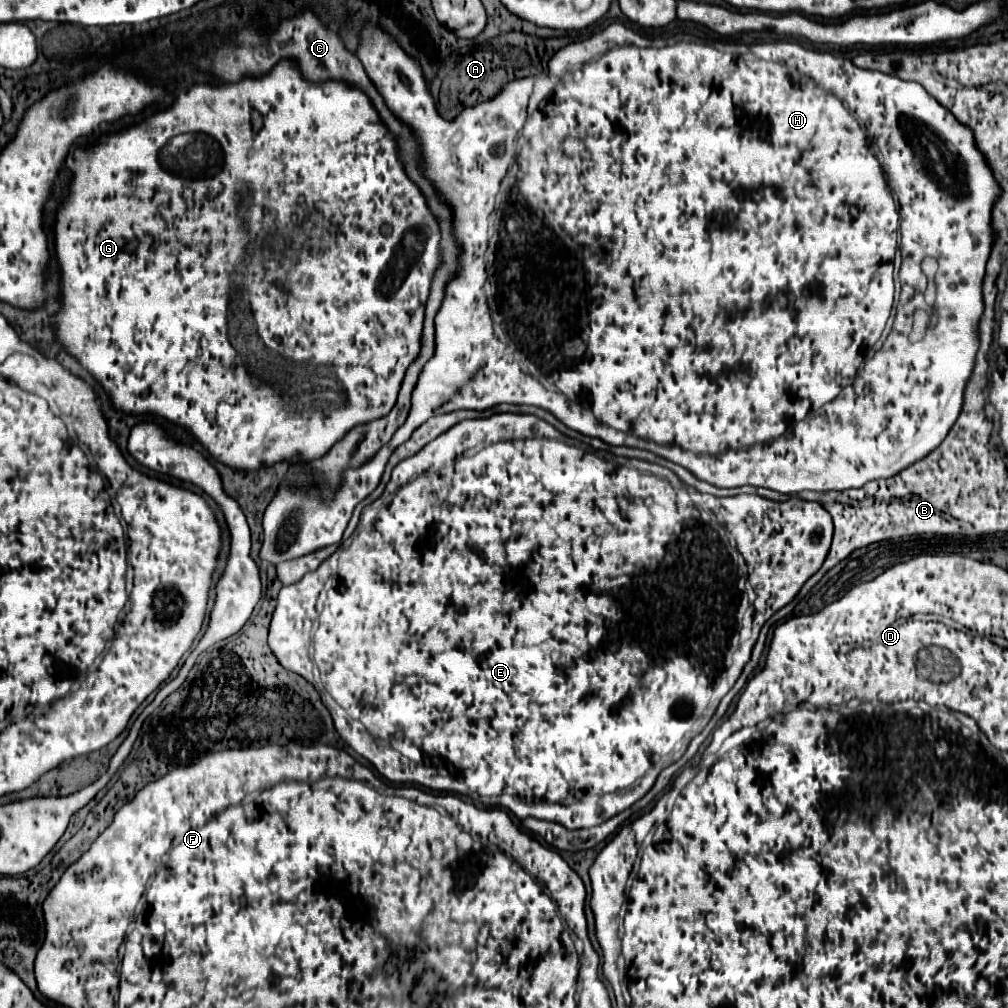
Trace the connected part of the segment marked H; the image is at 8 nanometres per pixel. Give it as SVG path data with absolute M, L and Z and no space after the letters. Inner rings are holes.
M366 21L366 23L364 23L364 25L362 25L362 29L360 29L360 43L358 43L358 59L360 59L360 61L362 61L362 65L364 65L364 69L366 69L366 73L368 73L368 77L370 77L370 79L372 79L372 81L374 81L374 85L376 85L376 87L378 87L378 91L380 91L380 93L382 93L382 97L384 97L384 101L386 101L386 105L388 105L388 107L390 107L390 109L392 109L392 111L394 111L394 113L396 113L396 115L398 115L398 117L400 117L400 119L402 119L402 121L406 121L406 123L408 123L408 125L410 125L410 127L412 127L412 129L414 129L414 131L416 131L416 133L418 133L418 135L420 135L420 141L422 141L422 159L424 159L424 175L426 175L426 177L428 177L428 179L432 179L432 181L434 181L434 185L436 185L436 187L438 187L438 189L440 189L440 193L442 193L442 197L444 197L444 199L446 199L446 201L448 201L448 203L450 203L450 205L452 205L452 209L454 209L454 213L456 213L456 237L458 237L458 241L460 241L460 245L462 245L462 257L460 257L460 271L458 271L458 275L456 275L456 279L454 279L454 281L452 281L452 283L450 283L450 285L448 285L448 287L446 287L446 297L444 297L444 303L442 303L442 307L440 307L440 311L438 311L438 313L436 313L436 321L434 321L434 323L436 323L436 353L434 353L434 357L432 357L432 359L430 359L430 361L428 361L428 363L426 363L426 367L424 367L424 371L422 371L422 375L420 375L420 379L418 379L418 385L416 385L416 389L414 389L414 393L412 393L412 409L410 409L410 415L408 415L408 419L406 419L406 423L404 423L404 425L402 425L402 427L400 427L400 429L398 429L398 431L396 431L396 433L394 433L394 437L392 437L392 439L390 439L390 443L386 443L386 445L384 445L384 447L382 447L382 449L380 449L380 451L378 451L378 453L376 453L376 457L374 457L374 459L370 459L370 461L368 461L368 463L366 463L366 465L362 465L362 467L360 467L360 469L356 469L356 471L354 471L354 469L352 469L352 471L346 471L346 475L344 475L344 483L342 483L342 489L340 489L340 493L338 493L338 495L336 495L336 497L334 497L334 499L332 499L332 501L330 501L330 503L322 503L322 501L320 501L320 499L318 499L318 497L316 497L316 493L314 493L314 491L316 491L316 489L310 489L310 491L308 491L308 493L304 493L304 491L302 491L302 489L300 489L300 483L298 483L298 487L294 487L294 489L282 489L282 493L276 493L276 497L274 497L274 499L272 499L272 503L270 503L270 505L268 505L268 509L266 509L266 513L264 513L264 521L262 521L262 527L264 527L264 541L262 541L262 547L260 547L260 559L262 559L262 561L268 561L268 563L272 563L272 565L278 565L278 563L282 563L282 561L292 561L292 559L298 559L298 557L304 557L304 555L308 555L308 553L312 553L312 551L316 551L316 549L322 549L322 547L328 547L328 545L334 545L334 543L340 543L340 539L342 539L342 533L344 533L344 529L346 529L346 525L348 525L348 521L350 521L350 517L352 517L352 511L354 511L354 507L356 507L356 505L358 505L358 503L360 503L360 501L362 501L362 499L366 499L366 497L368 497L368 495L370 495L370 493L372 493L372 491L374 491L374 489L376 489L376 487L378 487L378 483L380 483L380 477L382 477L382 473L384 473L384 467L386 467L386 463L388 463L388 457L390 457L390 455L392 455L392 451L394 451L394 449L396 449L396 447L398 447L398 445L402 445L402 443L404 443L404 441L408 441L408 439L410 439L410 435L412 435L412 431L414 431L414 429L416 429L416 427L420 427L420 425L422 425L422 423L426 423L426 421L428 421L428 419L430 419L430 417L432 417L432 415L440 415L440 413L452 413L452 411L458 411L458 409L476 409L476 411L484 411L484 409L488 409L488 407L494 407L494 405L500 405L500 403L516 403L516 405L536 405L536 407L542 407L542 409L546 409L546 411L550 411L550 413L552 413L552 415L554 415L554 417L556 417L556 419L558 419L558 421L562 421L562 423L564 423L564 425L566 425L566 427L570 427L570 429L574 429L574 431L580 431L580 433L584 433L584 435L590 435L590 437L600 437L600 439L602 439L602 441L606 441L606 443L610 443L610 445L628 445L628 447L640 447L640 449L650 449L650 451L654 451L654 453L660 453L660 457L664 457L664 459L670 459L670 461L674 461L674 463L678 463L678 465L682 465L682 467L686 467L686 469L688 469L688 471L690 471L690 473L694 473L694 475L696 475L696 477L698 477L698 479L700 479L700 481L706 481L706 483L710 483L710 485L716 485L716 487L742 487L742 485L754 485L754 487L766 487L766 489L772 489L772 491L778 491L778 493L800 493L800 491L806 491L806 489L810 489L810 491L844 491L844 489L852 489L852 487L862 487L862 485L866 485L866 483L868 483L868 481L876 481L876 479L890 479L890 477L894 477L894 475L896 475L896 473L900 473L900 471L902 471L902 469L906 469L906 467L910 467L910 465L912 465L912 463L916 463L916 461L920 461L920 459L924 459L924 457L926 457L926 455L928 455L928 453L930 453L930 451L934 451L934 449L936 449L936 447L938 447L938 445L940 445L940 443L942 443L942 441L944 441L944 437L946 437L946 435L948 435L948 431L950 431L950 427L952 427L952 425L954 425L954 421L956 421L956 419L958 419L958 415L960 415L960 409L962 409L962 405L964 405L964 391L966 391L966 383L968 383L968 381L970 381L970 375L972 375L972 371L974 371L974 363L976 363L976 353L978 353L978 347L980 347L980 345L978 345L978 343L980 343L980 335L978 335L978 323L980 323L980 317L982 317L982 313L984 313L984 297L982 297L982 283L984 283L984 275L986 275L986 263L988 263L988 259L990 259L990 251L992 251L992 245L994 245L994 241L996 241L996 233L994 233L994 227L992 227L992 209L994 209L994 205L996 205L996 201L998 201L998 199L1000 199L1000 195L1002 195L1002 189L1000 189L1000 183L998 183L998 181L996 181L996 177L994 177L994 173L992 173L992 167L990 167L990 163L988 163L988 161L986 161L986 157L984 157L984 155L982 155L982 151L980 151L980 149L978 149L978 147L976 147L976 141L974 141L974 131L972 131L972 129L970 129L970 127L968 127L968 125L964 125L964 123L960 123L960 121L958 121L958 119L956 119L956 117L954 117L954 115L952 115L952 113L950 113L950 111L946 111L946 107L942 107L942 105L940 105L940 103L938 103L938 101L936 101L936 99L934 99L934 97L932 97L932 95L930 95L930 93L928 93L928 91L926 91L926 89L924 89L924 87L922 87L922 85L918 85L918 83L914 83L914 81L902 81L902 79L898 79L898 77L894 77L894 75L886 75L886 73L882 73L882 71L868 71L868 69L860 69L860 67L856 67L856 65L852 65L852 61L850 61L850 59L848 59L848 58L846 58L846 57L844 57L844 56L837 56L837 55L834 55L834 54L832 54L832 53L830 53L830 52L823 52L823 51L821 51L821 52L820 52L820 51L815 51L815 50L811 50L811 49L806 49L806 48L804 48L804 47L803 47L803 46L801 46L801 45L800 45L800 44L798 44L798 43L794 43L794 42L787 42L787 41L786 41L786 42L785 42L785 41L779 41L779 42L778 42L778 43L757 43L757 44L752 44L752 45L746 45L746 44L743 44L743 43L737 43L737 42L735 42L735 43L734 43L734 42L727 42L727 41L715 41L715 42L713 42L713 41L707 41L707 40L703 40L703 39L701 39L701 38L698 38L698 37L696 37L696 36L693 36L693 35L690 35L690 34L686 34L686 33L683 33L683 34L682 34L682 33L681 33L681 34L677 34L677 35L676 35L676 36L675 36L675 37L674 37L674 35L673 35L673 36L671 36L671 37L669 37L669 38L667 38L667 39L665 39L665 38L654 38L654 39L653 39L653 38L649 38L649 37L647 37L647 36L644 36L644 35L642 35L642 34L640 34L640 33L638 33L638 32L636 32L636 31L634 31L634 30L632 30L632 29L631 29L631 28L629 28L629 27L627 27L627 26L625 26L625 24L623 24L623 23L622 23L622 22L620 22L620 21L613 21L613 22L612 22L612 23L611 23L611 24L610 24L610 25L608 25L608 26L607 26L607 27L606 27L606 28L605 28L605 29L603 29L603 30L602 30L602 31L600 31L600 32L598 32L598 33L595 33L595 34L593 34L593 35L592 35L592 37L588 37L588 39L583 39L583 40L582 40L582 41L574 41L574 42L572 42L572 43L570 43L570 44L568 44L568 45L566 45L566 46L565 46L565 47L563 47L563 48L562 48L562 49L560 49L560 51L558 51L558 53L554 53L554 57L552 57L552 59L550 59L550 73L554 73L554 75L556 75L556 77L560 77L560 81L558 81L558 85L556 85L556 89L554 89L554 93L552 93L552 97L550 97L550 99L544 99L544 101L542 101L542 103L540 103L540 107L538 107L538 109L536 109L536 111L534 111L534 113L532 113L532 115L530 115L530 117L528 117L528 113L526 113L526 107L528 107L528 99L530 99L530 95L532 95L532 87L534 87L534 83L532 83L532 77L524 77L524 79L516 79L516 81L510 81L510 83L506 83L506 85L504 85L504 87L502 87L502 89L500 89L500 91L498 91L498 93L496 93L496 95L494 95L494 97L492 97L492 99L488 99L488 101L482 101L482 103L478 103L478 105L472 105L472 107L466 107L466 109L462 109L462 111L460 111L460 113L458 113L458 117L456 117L456 119L452 119L452 121L448 121L448 119L444 119L444 117L440 117L440 113L438 113L438 111L436 111L436 105L434 105L434 99L432 99L432 95L430 95L430 87L428 87L428 81L426 81L426 77L424 77L424 73L422 73L422 67L420 67L420 61L418 61L418 59L416 59L416 57L410 57L410 55L408 55L408 53L406 53L406 51L404 51L404 49L402 49L402 47L400 47L400 45L398 45L398 41L396 41L396 39L394 39L394 37L392 37L392 35L390 35L390 33L386 33L386 31L384 31L384 29L380 29L380 25L376 25L376 23L372 23L372 21ZM510 149L514 149L514 161L508 161L508 153L510 153ZM950 211L952 211L952 233L944 233L944 231L942 231L942 229L944 229L944 227L946 227L946 223L948 223L948 221L950 221L950 215L948 215L948 213L950 213ZM490 213L492 213L492 225L490 225L490 237L492 237L492 243L494 243L494 279L492 279L492 277L490 277L490 279L488 279L488 269L486 269L486 263L488 263L488 258L486 258L486 254L487 254L487 252L488 252L488 240L489 240L489 237L488 237L488 227L489 227L489 222L488 222L488 221L489 221L489 217L490 217ZM898 219L900 219L900 253L902 253L902 265L900 265L900 271L898 271L898 279L900 279L900 285L902 285L902 293L900 293L900 299L898 299L898 305L896 305L896 311L898 311L898 313L896 313L896 317L894 317L894 319L896 319L896 321L894 321L894 322L893 322L893 324L894 324L894 325L892 325L892 331L890 331L890 335L888 335L888 337L886 337L886 341L884 341L884 344L883 344L883 345L882 345L882 348L881 348L881 349L880 349L880 350L879 350L879 351L877 351L877 352L876 352L876 353L875 353L875 354L874 354L874 357L870 357L870 358L865 358L865 360L864 360L864 349L868 349L868 341L878 341L878 337L880 337L880 333L882 333L882 329L884 329L884 321L886 321L886 319L888 319L888 315L890 315L890 309L892 309L892 293L894 293L894 283L892 283L892 261L894 261L894 253L896 253L896 247L898 247L898 245L896 245L896 231L898 231ZM924 257L936 257L936 259L938 259L938 273L936 273L936 277L934 277L934 283L936 283L936 305L938 305L938 309L940 309L940 319L938 319L938 325L936 325L936 327L932 327L932 329L928 329L928 331L926 331L926 335L924 335L924 343L922 343L922 339L920 339L920 341L916 341L916 343L910 343L910 341L908 341L908 335L910 335L910 331L912 331L912 311L914 311L914 309L920 309L920 307L924 307L924 305L926 305L926 303L924 303L924 291L926 291L926 285L928 285L928 279L926 279L926 275L924 275L924 273L922 273L922 269L920 269L920 263L922 263L922 259L924 259ZM562 353L566 353L566 369L568 369L568 373L566 373L566 369L562 369Z

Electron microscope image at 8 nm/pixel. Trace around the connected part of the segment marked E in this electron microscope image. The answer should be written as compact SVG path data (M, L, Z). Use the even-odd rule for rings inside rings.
M498 413L498 415L492 415L492 417L486 417L486 419L468 419L468 421L460 421L456 423L450 431L442 433L440 437L436 437L430 445L424 445L414 457L402 461L400 465L396 465L393 469L391 478L386 485L386 493L390 494L390 501L386 501L386 505L382 505L382 509L378 511L378 515L368 523L364 525L362 529L358 529L354 535L352 535L352 541L348 547L340 549L340 555L338 555L338 585L334 589L328 591L328 597L318 597L318 593L322 591L326 581L334 575L334 569L328 567L326 563L320 565L314 573L308 573L306 577L302 577L302 581L294 583L294 585L288 585L288 587L282 587L280 593L278 593L278 603L276 603L276 609L272 613L272 623L270 623L270 633L268 633L268 645L270 649L274 651L276 659L280 661L280 665L288 671L294 671L298 675L305 678L309 683L311 683L315 689L318 691L322 702L329 710L331 717L334 722L335 729L344 741L348 741L348 745L358 753L362 755L364 759L368 759L376 771L386 777L388 781L394 781L394 783L418 783L422 787L428 787L432 791L450 791L450 793L460 793L464 795L464 791L470 791L470 793L476 793L476 795L482 795L482 797L502 797L502 807L510 809L516 817L524 819L524 817L536 817L536 819L544 819L544 821L552 821L552 823L560 823L564 825L566 829L586 829L586 827L594 827L594 825L600 825L602 821L618 815L620 811L632 807L638 799L642 799L652 783L656 781L660 772L678 761L685 753L687 746L691 740L697 736L704 727L708 724L713 714L715 713L721 699L729 692L738 679L738 675L742 673L742 667L748 663L748 649L754 647L756 639L758 639L758 631L762 629L762 625L778 611L782 609L784 605L788 605L796 595L798 591L802 589L802 585L822 567L826 555L828 555L828 549L830 549L830 541L832 541L834 533L834 525L830 513L820 505L820 503L812 503L812 501L802 501L798 497L794 499L788 499L784 503L776 503L776 501L768 501L760 495L736 495L736 497L714 497L714 495L700 493L696 489L685 485L679 477L673 472L656 465L656 463L648 463L648 461L636 459L636 458L625 458L621 456L613 455L613 460L605 459L604 457L598 455L596 451L586 451L586 447L576 447L576 445L568 445L562 441L562 435L552 427L548 425L546 421L542 421L540 417L536 415L516 415L516 413ZM728 537L734 537L736 539L736 551L730 547L728 543ZM744 557L746 561L746 567L748 567L748 589L746 589L746 597L742 599L742 585L740 585L740 579L738 575L732 575L736 573L734 569L726 569L726 561L730 561L732 565ZM754 601L754 621L750 625L750 629L744 627L744 615L740 615L740 605L752 605Z

